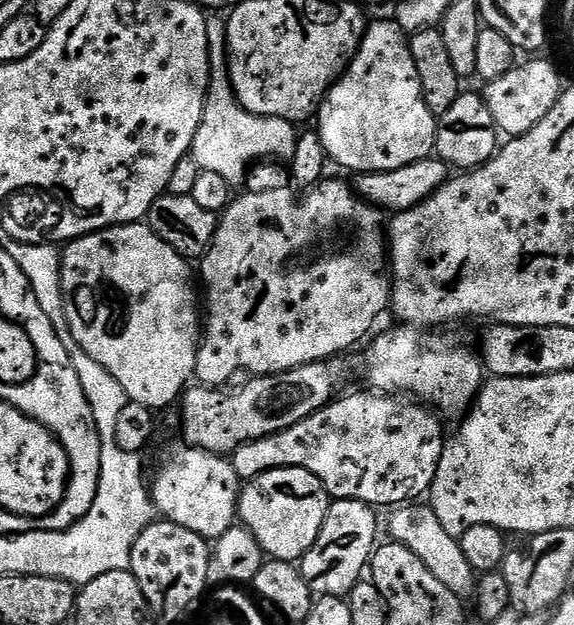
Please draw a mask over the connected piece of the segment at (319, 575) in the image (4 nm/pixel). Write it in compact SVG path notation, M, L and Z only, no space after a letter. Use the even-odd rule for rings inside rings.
M333 499L327 509L327 517L323 521L323 529L319 529L319 537L315 537L315 545L299 560L301 576L313 590L314 596L335 597L345 599L355 584L362 582L364 573L370 566L377 539L378 512L369 504L354 499Z

